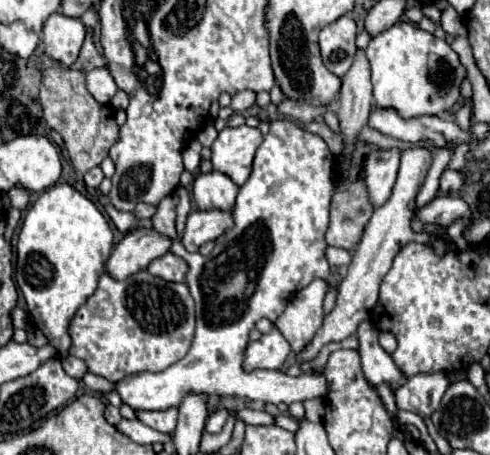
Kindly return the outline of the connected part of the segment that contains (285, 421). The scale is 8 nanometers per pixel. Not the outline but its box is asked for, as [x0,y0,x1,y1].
[274,414,298,432]

